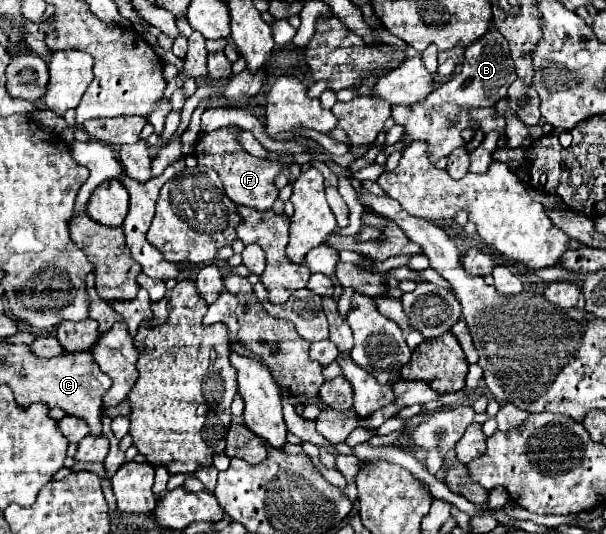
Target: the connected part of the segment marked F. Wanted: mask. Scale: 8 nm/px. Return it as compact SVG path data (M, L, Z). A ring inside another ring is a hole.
M222 127L212 133L204 133L196 141L196 159L198 165L214 169L226 189L226 195L236 203L236 205L246 205L258 211L272 209L274 201L278 199L278 189L274 187L274 177L282 171L282 163L268 161L268 159L258 159L246 153L240 143L236 141L238 127Z

